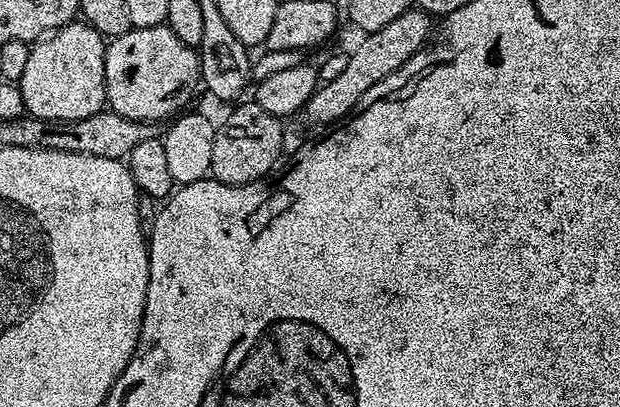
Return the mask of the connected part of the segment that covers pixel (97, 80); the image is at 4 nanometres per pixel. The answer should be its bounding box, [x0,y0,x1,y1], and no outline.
[19,19,106,121]

